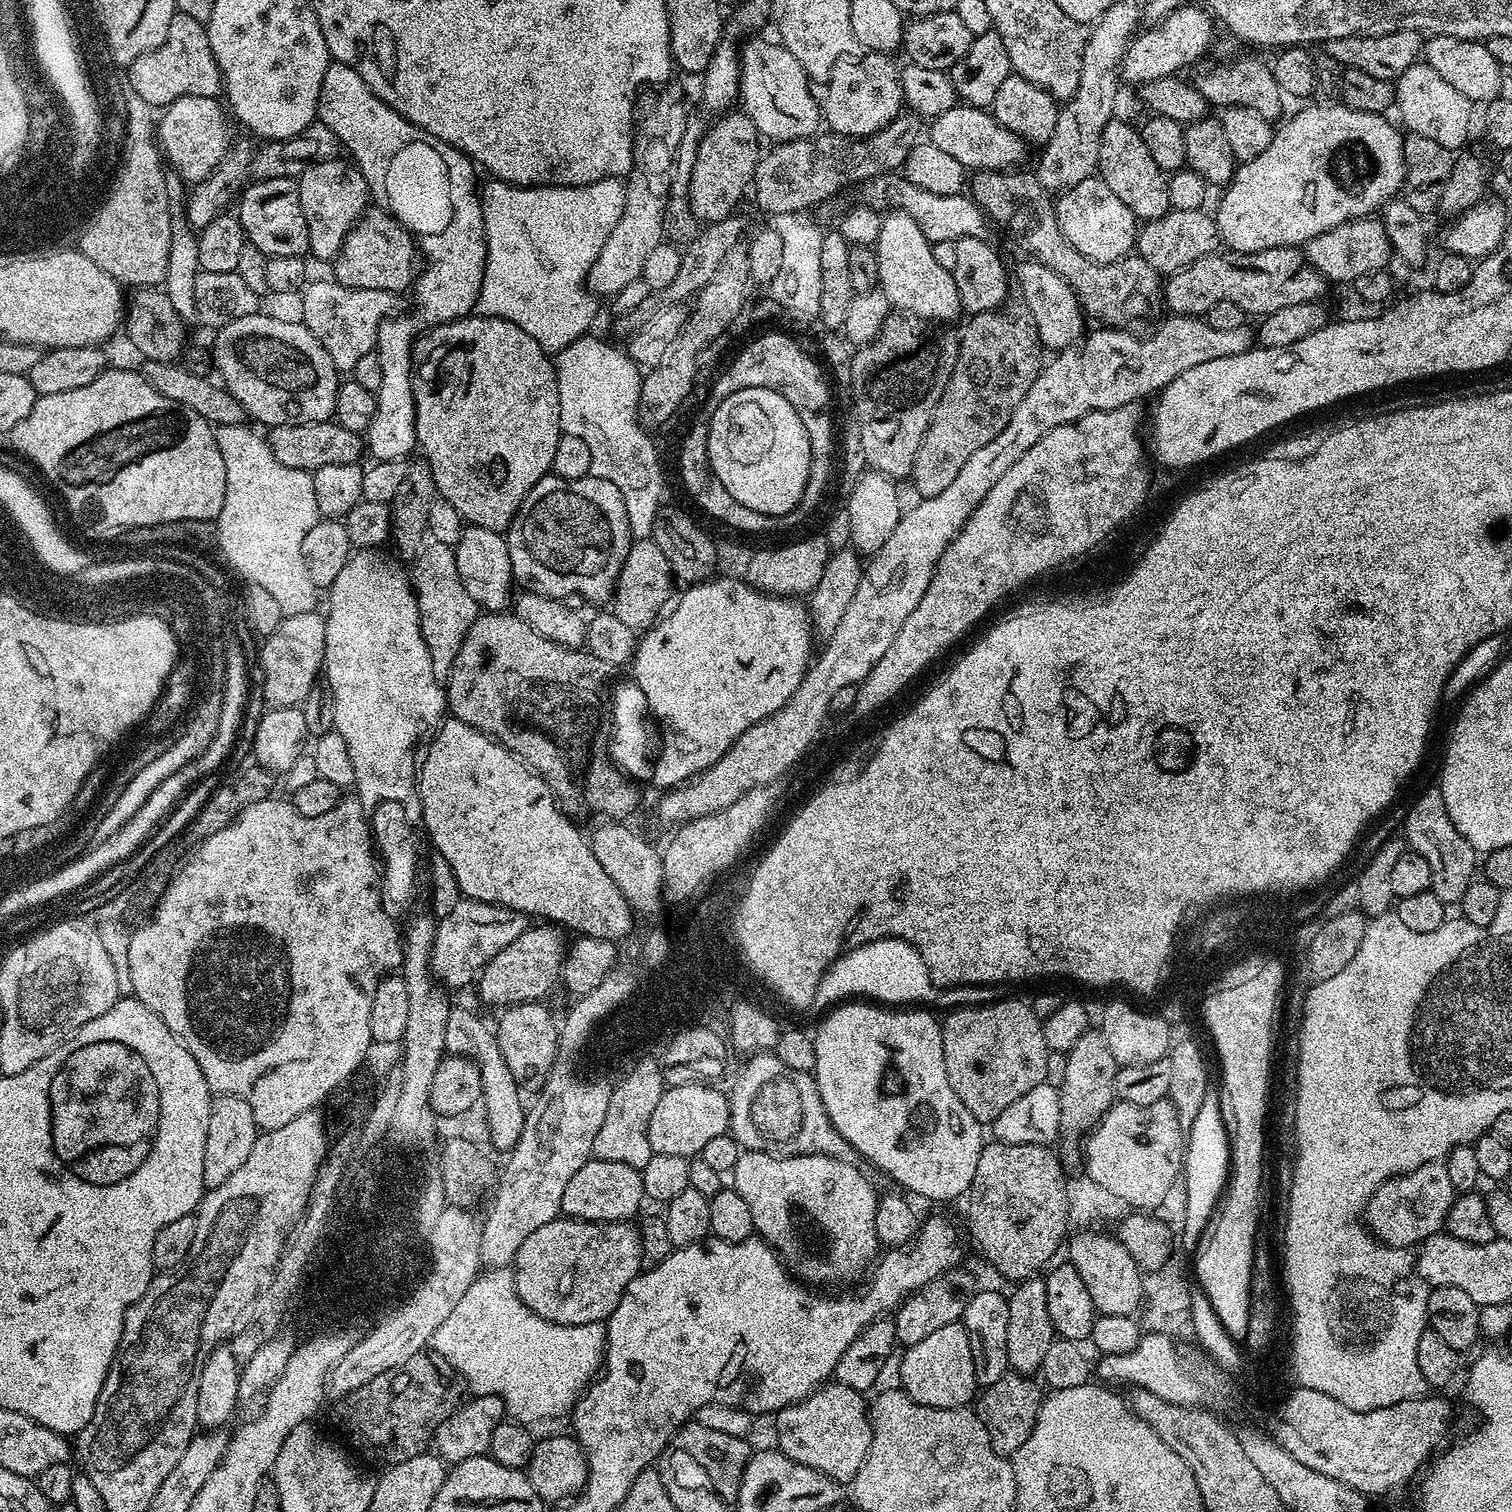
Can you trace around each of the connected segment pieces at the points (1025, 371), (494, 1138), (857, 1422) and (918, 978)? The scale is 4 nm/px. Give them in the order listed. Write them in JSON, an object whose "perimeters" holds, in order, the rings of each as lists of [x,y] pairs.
{"perimeters":[[[[1001,306],[993,312],[978,312],[967,317],[968,325],[964,333],[959,333],[960,349],[950,380],[946,382],[942,398],[932,415],[930,426],[922,438],[922,446],[918,446],[918,458],[914,458],[914,466],[910,477],[910,484],[916,487],[917,497],[927,498],[942,494],[958,474],[962,474],[962,466],[977,450],[982,450],[986,442],[998,438],[1002,430],[1006,430],[1006,422],[1010,422],[1010,414],[1022,402],[1022,398],[1030,390],[1034,378],[1038,378],[1042,367],[1040,352],[1042,345],[1038,330],[1032,324],[1032,317],[1028,309],[1023,306],[1008,308]]],[[[451,1007],[444,1030],[444,1042],[449,1055],[462,1056],[477,1064],[481,1076],[479,1099],[481,1108],[484,1108],[485,1135],[497,1152],[510,1152],[520,1140],[526,1108],[522,1106],[521,1091],[511,1077],[501,1047],[498,1046],[497,1022],[498,1018],[494,1016],[482,1018],[468,1008]]],[[[835,1382],[821,1384],[805,1400],[800,1400],[797,1404],[787,1404],[785,1408],[781,1408],[779,1412],[775,1413],[775,1447],[802,1466],[810,1466],[837,1482],[850,1482],[858,1474],[858,1470],[870,1450],[872,1421],[869,1405],[866,1400],[864,1404],[864,1399],[866,1399],[865,1393],[855,1392],[850,1386],[842,1386]]],[[[884,937],[872,943],[851,948],[839,959],[832,961],[827,971],[817,981],[812,1004],[814,1008],[827,1009],[840,1001],[856,997],[884,1004],[926,1002],[946,1006],[945,1008],[969,1007],[993,1003],[999,997],[998,992],[999,989],[991,985],[938,987],[932,980],[929,968],[909,943],[892,937]]]]}

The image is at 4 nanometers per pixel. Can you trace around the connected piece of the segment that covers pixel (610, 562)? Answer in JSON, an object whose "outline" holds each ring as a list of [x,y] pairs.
{"outline":[[[554,475],[543,476],[522,502],[518,514],[506,530],[510,566],[515,583],[521,589],[549,598],[585,596],[588,600],[607,601],[611,597],[618,574],[626,562],[634,537],[626,518],[626,502],[614,482],[592,475],[567,480]]]}

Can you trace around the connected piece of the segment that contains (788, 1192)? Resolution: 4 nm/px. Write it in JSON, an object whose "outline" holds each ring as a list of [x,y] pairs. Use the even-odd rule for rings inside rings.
{"outline":[[[741,1151],[730,1171],[730,1184],[750,1210],[753,1233],[779,1255],[791,1275],[805,1285],[821,1284],[824,1287],[821,1289],[832,1290],[828,1288],[852,1284],[864,1271],[865,1275],[877,1259],[876,1248],[881,1247],[874,1230],[878,1192],[872,1189],[871,1182],[858,1169],[856,1164],[847,1164],[838,1158],[818,1154],[771,1156],[765,1152]]]}

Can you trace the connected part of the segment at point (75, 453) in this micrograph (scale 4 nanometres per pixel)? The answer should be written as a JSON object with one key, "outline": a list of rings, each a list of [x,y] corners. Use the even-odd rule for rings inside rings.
{"outline":[[[109,366],[104,369],[90,386],[81,386],[78,390],[66,390],[66,394],[46,394],[37,399],[35,406],[14,426],[10,433],[11,447],[25,461],[34,463],[40,467],[40,472],[64,495],[62,498],[64,504],[68,504],[76,509],[79,516],[90,525],[98,526],[99,529],[109,528],[111,525],[120,525],[123,523],[147,523],[153,520],[166,519],[206,519],[215,521],[222,510],[222,502],[226,496],[226,462],[222,462],[222,450],[218,450],[216,433],[213,425],[208,423],[202,414],[182,406],[174,398],[166,398],[150,382],[144,379],[139,371],[131,372],[128,368],[115,368]]]}

